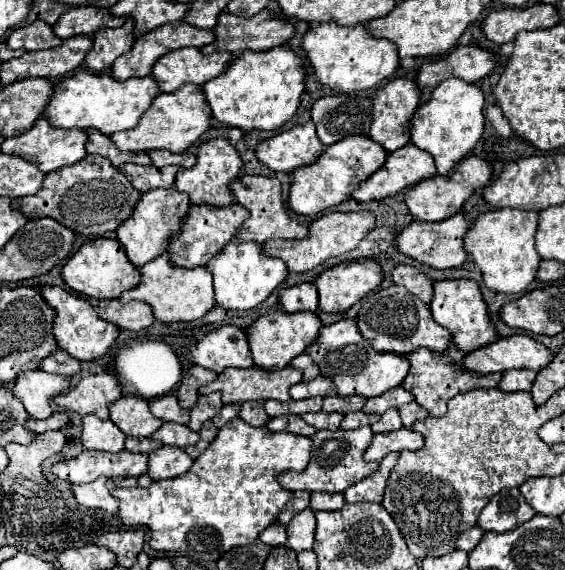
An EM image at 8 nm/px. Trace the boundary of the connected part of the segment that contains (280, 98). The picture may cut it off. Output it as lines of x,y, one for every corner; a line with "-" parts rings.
274,47
270,51
244,51
216,79
204,83
204,97
212,109
212,119
238,129
278,129
298,109
304,91
304,67
294,51

